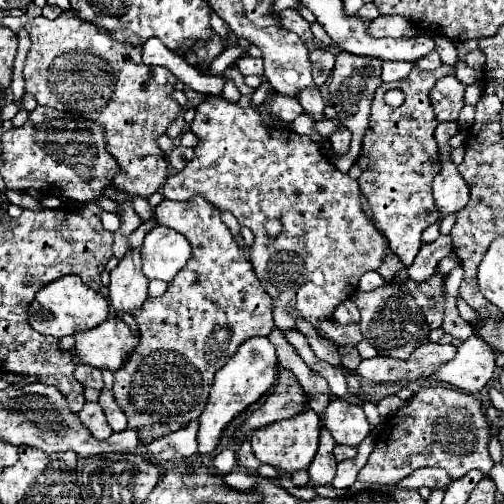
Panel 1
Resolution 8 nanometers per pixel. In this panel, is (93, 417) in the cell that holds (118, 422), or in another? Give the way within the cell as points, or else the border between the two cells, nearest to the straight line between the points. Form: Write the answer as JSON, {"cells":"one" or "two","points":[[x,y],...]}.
{"cells":"two","points":[[98,402],[99,406],[102,408],[102,411],[104,412],[104,415],[106,416],[106,421],[108,422],[108,425],[112,428],[113,434]]}

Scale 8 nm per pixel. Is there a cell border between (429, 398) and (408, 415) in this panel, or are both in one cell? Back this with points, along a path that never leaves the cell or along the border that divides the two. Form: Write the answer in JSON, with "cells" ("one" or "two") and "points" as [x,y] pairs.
{"cells":"one","points":[[418,398]]}

